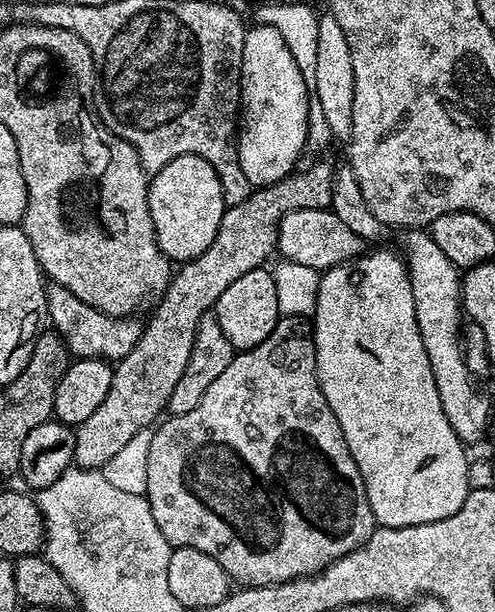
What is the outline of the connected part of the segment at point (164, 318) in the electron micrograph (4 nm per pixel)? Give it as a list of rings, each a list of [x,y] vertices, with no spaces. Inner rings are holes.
[[[316,160],[309,168],[293,171],[277,184],[257,187],[242,202],[225,207],[214,242],[210,242],[208,249],[198,254],[198,258],[179,265],[159,297],[160,305],[153,310],[148,324],[146,320],[143,325],[138,342],[130,354],[115,365],[106,398],[102,398],[102,404],[90,414],[90,418],[86,418],[86,422],[75,425],[76,441],[72,454],[75,467],[103,469],[110,458],[134,438],[134,434],[151,429],[161,419],[160,411],[169,407],[192,356],[192,349],[196,347],[198,329],[205,319],[204,311],[215,309],[222,290],[226,290],[230,282],[261,267],[264,259],[277,251],[280,219],[287,212],[331,205],[332,181],[336,173],[335,167]]]

